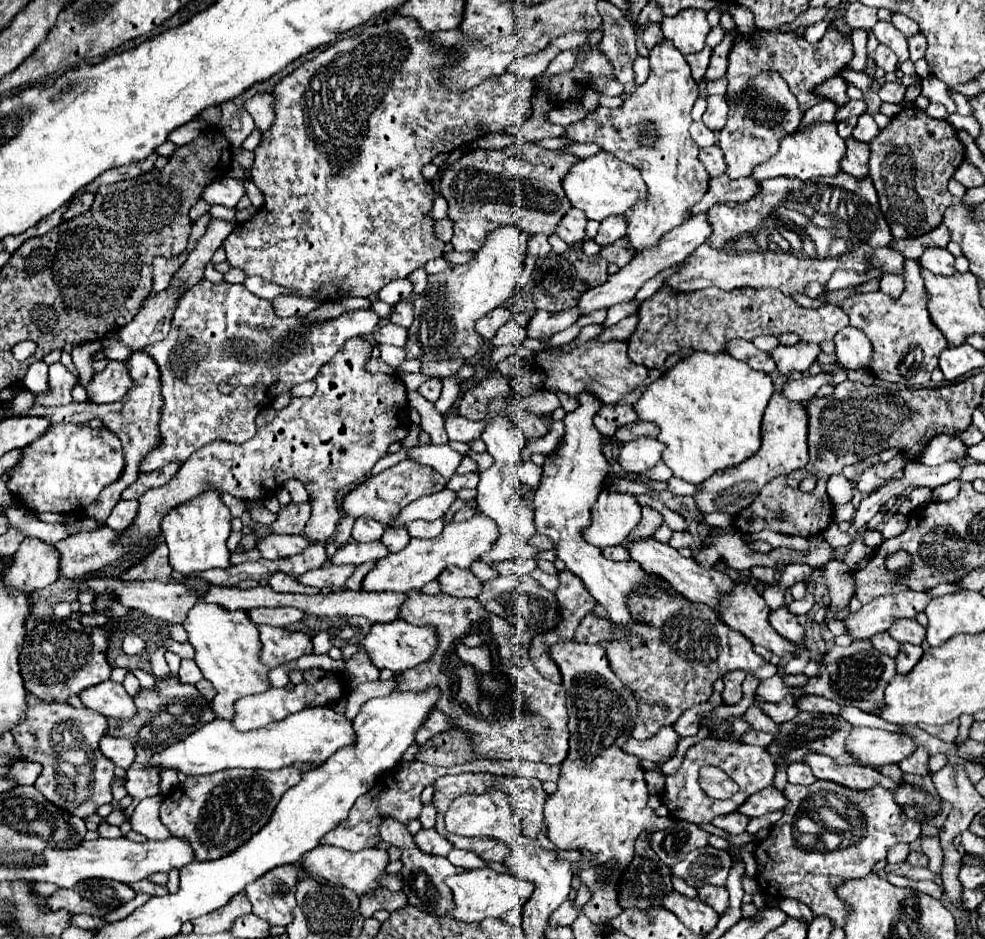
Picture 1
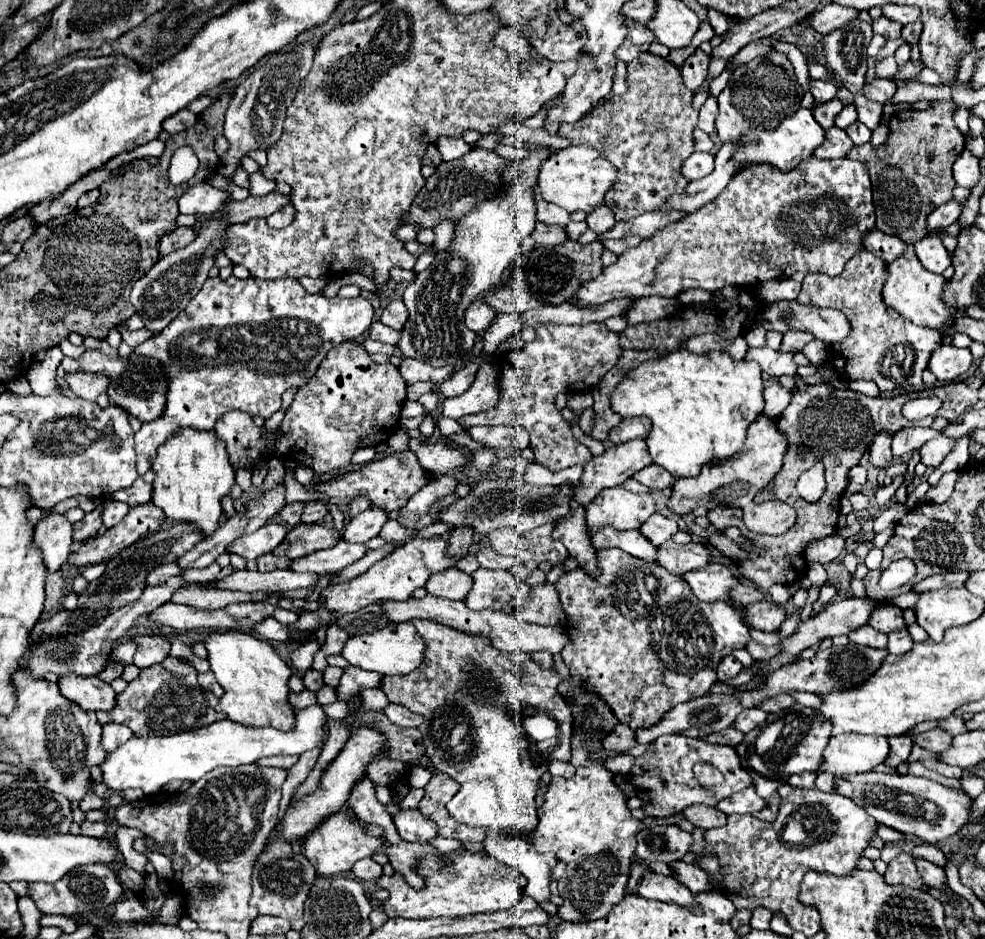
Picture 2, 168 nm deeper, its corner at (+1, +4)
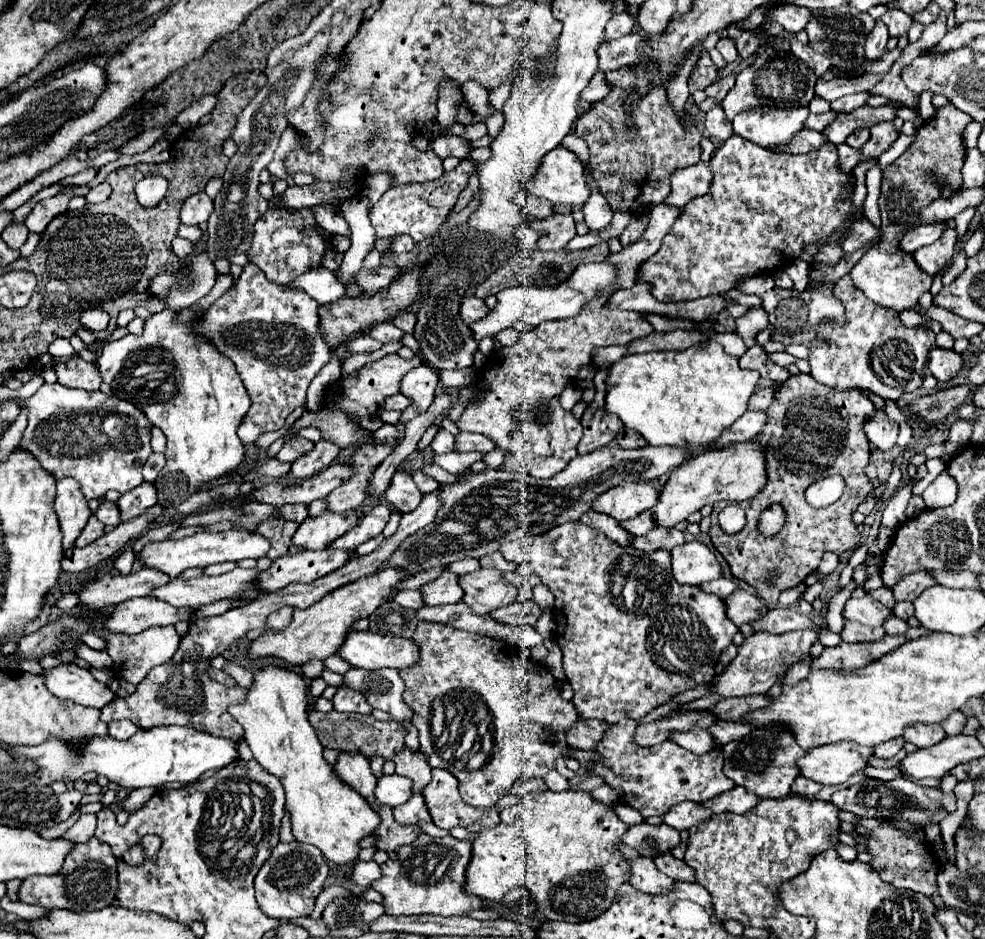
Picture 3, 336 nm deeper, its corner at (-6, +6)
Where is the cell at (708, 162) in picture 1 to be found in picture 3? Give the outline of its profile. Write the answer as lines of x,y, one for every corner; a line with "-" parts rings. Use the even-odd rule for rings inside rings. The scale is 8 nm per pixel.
699,162
683,170
675,170
671,176
671,196
663,204
683,208
693,198
707,194
709,186
711,186
711,170
709,164
705,162

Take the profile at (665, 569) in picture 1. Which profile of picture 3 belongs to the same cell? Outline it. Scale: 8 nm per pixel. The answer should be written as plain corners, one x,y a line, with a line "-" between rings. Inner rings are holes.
589,510
589,512
585,512
585,514
579,518
579,522
599,528
609,540
613,540
613,542
617,542
617,544
621,544
621,546
631,544
631,538
633,538
633,536
631,536
629,532
625,532
625,530
619,526
619,522
613,520
613,518
607,516
607,514

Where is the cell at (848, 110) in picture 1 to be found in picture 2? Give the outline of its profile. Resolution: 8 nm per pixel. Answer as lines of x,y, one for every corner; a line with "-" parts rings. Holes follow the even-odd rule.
830,100
830,102
824,102
820,106
816,106
812,112
814,112
814,118
818,120
818,124
828,130
834,126
834,118
842,112
844,104
840,100

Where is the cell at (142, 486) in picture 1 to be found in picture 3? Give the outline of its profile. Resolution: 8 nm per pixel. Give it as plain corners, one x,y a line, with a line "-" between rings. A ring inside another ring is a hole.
143,482
139,488
125,492
117,500
117,506
119,506
119,512
121,512
121,522
127,522
127,520
141,516
147,508
151,508
155,504
157,504
155,486
149,484
149,482

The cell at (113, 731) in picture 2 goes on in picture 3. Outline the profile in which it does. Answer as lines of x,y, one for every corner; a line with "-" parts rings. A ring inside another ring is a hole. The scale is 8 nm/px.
119,720
119,722
111,722
111,724
109,724
109,734
111,734
113,738
117,738
117,740
127,740
127,738
131,738
137,730
139,730
139,728
137,728
133,722
129,722
129,720

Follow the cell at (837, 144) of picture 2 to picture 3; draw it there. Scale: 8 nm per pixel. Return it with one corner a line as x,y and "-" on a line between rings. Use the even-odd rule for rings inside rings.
805,128
803,132
799,132
799,136
795,136
795,140
791,140
791,144
787,144
787,154
805,154
813,148
823,146
823,142
827,142
823,134

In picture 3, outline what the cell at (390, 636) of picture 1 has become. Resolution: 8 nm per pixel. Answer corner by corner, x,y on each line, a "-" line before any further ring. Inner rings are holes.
369,630
349,632
347,640
337,652
353,668
379,670
379,668
409,668
419,660
419,650
413,640
395,636
381,636

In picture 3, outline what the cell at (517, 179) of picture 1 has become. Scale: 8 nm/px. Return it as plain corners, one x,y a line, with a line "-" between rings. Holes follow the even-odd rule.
461,160
459,166
451,172
445,172
439,180
433,182
423,182
423,184
403,184
389,188
379,202
371,208
369,218
375,228
377,238
387,238
395,234
409,234
413,242
425,242
433,238
439,230
439,226
445,222
447,214
453,210
457,196
467,188
469,176
477,168
477,162
473,160

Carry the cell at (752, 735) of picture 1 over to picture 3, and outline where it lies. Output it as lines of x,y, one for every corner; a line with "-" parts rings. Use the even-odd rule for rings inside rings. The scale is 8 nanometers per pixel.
689,728
689,730
681,730
681,732
675,730
675,732
671,732
669,740
695,754
705,754
713,748
713,738
703,728

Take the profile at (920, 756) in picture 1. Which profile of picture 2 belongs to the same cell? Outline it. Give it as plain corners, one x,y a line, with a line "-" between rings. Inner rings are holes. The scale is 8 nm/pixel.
896,736
896,738
890,738
890,746
892,746
892,750
890,750
890,754
888,754
884,764
890,766
890,768
896,768
898,764
908,760
914,742
908,736

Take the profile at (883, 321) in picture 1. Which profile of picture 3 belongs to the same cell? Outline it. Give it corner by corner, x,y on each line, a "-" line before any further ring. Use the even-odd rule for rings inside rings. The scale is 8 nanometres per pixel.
849,276
835,282
833,294
845,306
845,324
823,322
805,334
805,340
773,338
781,344
805,344
809,348
811,376
835,390
863,388
885,400
899,400
903,394
921,388
921,368
927,362
927,352
935,342
935,332
929,328
907,328
899,322
893,308
883,308
857,290

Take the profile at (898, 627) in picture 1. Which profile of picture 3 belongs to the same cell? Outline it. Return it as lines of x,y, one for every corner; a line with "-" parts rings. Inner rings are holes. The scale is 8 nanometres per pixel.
865,594
859,600
849,598
845,602
845,608
841,614
847,620
855,620
855,622
861,622
867,626
881,626
889,616
893,616
893,612
887,606
883,606
881,602
877,602
869,594

